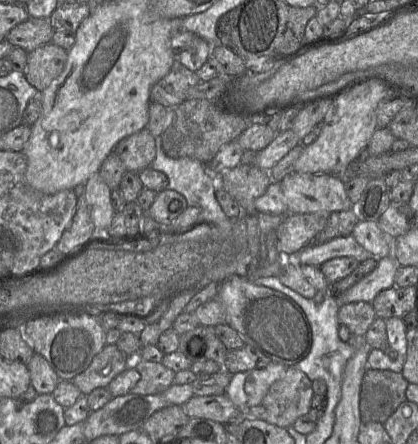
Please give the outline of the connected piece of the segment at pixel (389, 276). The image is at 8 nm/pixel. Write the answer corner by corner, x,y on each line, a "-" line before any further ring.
393,256
379,259
374,271
338,297
340,303
372,303
381,291
395,286
395,275
400,266

